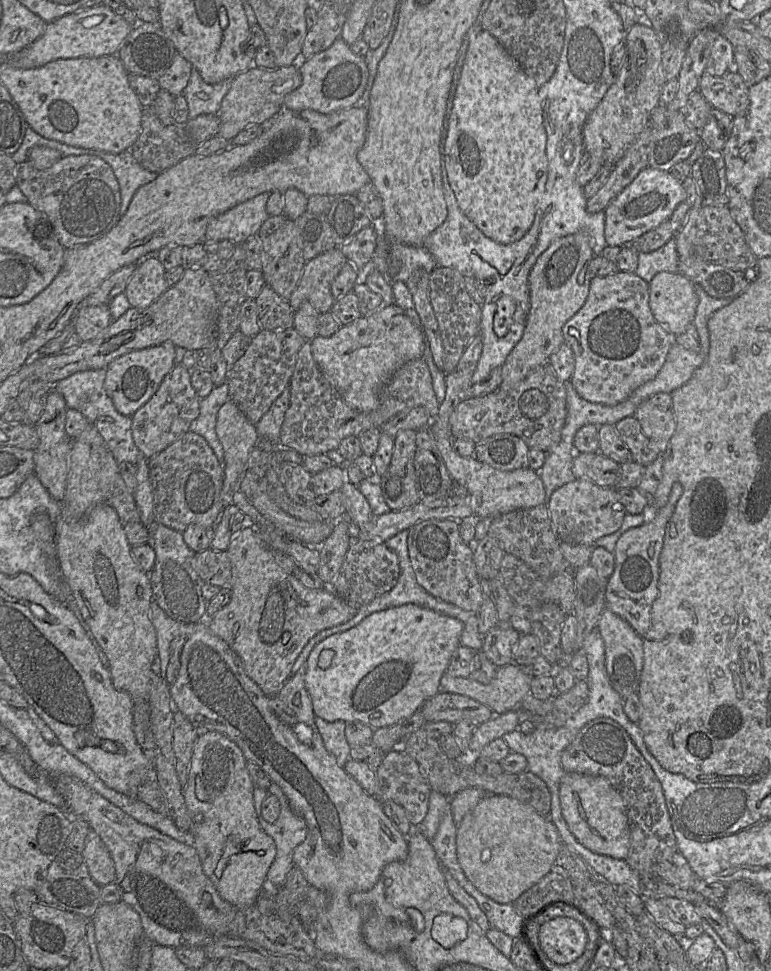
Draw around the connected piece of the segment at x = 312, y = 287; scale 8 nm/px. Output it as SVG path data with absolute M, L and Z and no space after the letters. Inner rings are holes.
M340 247L325 251L306 262L302 276L289 299L293 311L308 301L319 314L330 312L335 301L331 284L347 262Z

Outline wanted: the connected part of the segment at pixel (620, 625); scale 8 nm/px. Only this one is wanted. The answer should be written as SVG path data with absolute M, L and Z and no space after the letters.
M605 607L597 625L605 645L605 665L612 687L623 699L638 692L644 664L643 639L631 625Z

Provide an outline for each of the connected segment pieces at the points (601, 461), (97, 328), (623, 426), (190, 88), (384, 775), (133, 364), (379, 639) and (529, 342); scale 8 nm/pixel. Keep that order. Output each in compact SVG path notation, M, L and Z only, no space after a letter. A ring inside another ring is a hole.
M576 453L573 475L576 480L589 480L604 488L614 488L619 477L620 465L612 459L595 453Z
M109 304L79 306L72 319L74 330L82 341L96 338L112 321Z
M635 416L623 418L614 426L631 452L634 462L647 466L660 455L654 445L644 435L640 423Z
M192 66L189 82L183 91L188 104L189 120L202 114L217 114L230 88L230 81L208 84L202 79L198 70Z
M391 750L383 757L381 765L376 769L376 798L381 802L393 801L401 805L408 813L413 827L422 823L429 809L429 797L433 791L428 780L423 776L418 763L404 752Z
M165 341L160 345L133 350L114 359L106 368L104 387L116 410L132 417L156 393L164 377L175 365L176 346Z
M408 603L374 612L362 620L357 626L325 638L313 648L305 662L305 686L311 698L315 716L320 717L328 722L338 720L343 720L346 723L359 721L374 729L390 726L411 717L414 713L419 711L421 706L428 699L439 693L441 677L446 672L454 651L460 646L460 637L462 631L463 623L460 620L440 614L434 610L424 608L416 604Z
M576 233L555 240L537 259L528 276L530 309L521 340L501 366L502 381L499 389L509 390L521 382L527 374L549 361L550 356L564 343L562 328L584 305L590 290L590 262L594 257L591 239L587 234Z

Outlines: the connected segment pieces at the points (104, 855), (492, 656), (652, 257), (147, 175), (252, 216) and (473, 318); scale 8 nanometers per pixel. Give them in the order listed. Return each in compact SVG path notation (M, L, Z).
M90 829L83 851L81 852L91 878L99 886L116 880L114 861L101 838Z
M497 624L484 638L481 651L496 666L513 662L514 649L520 634L510 624Z
M674 238L654 251L638 252L638 266L635 273L639 277L649 283L657 273L662 271L679 272Z
M49 139L47 146L52 146L69 155L93 155L103 159L112 168L120 186L121 206L120 217L123 216L135 194L141 187L155 180L159 173L143 168L133 157L131 149L119 154L70 146Z
M263 192L211 219L205 240L229 240L237 245L258 236L261 226L270 217L266 210L269 196L270 192Z
M436 267L430 273L429 299L438 322L443 344L443 372L454 372L471 340L480 333L482 306L477 304L466 289L465 277L456 269Z

